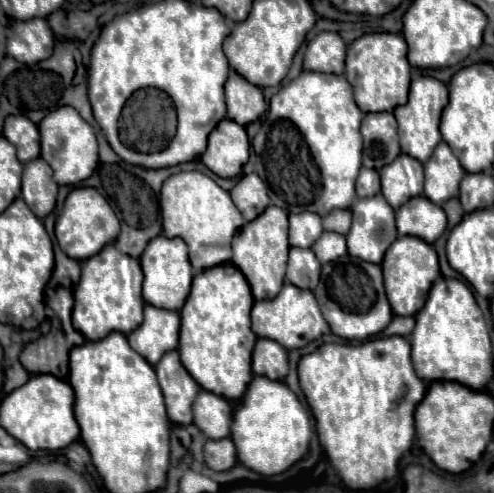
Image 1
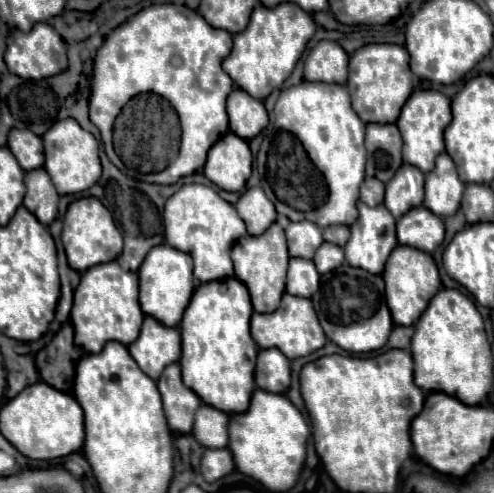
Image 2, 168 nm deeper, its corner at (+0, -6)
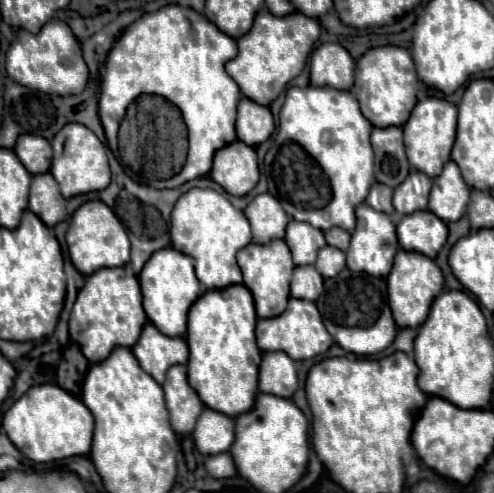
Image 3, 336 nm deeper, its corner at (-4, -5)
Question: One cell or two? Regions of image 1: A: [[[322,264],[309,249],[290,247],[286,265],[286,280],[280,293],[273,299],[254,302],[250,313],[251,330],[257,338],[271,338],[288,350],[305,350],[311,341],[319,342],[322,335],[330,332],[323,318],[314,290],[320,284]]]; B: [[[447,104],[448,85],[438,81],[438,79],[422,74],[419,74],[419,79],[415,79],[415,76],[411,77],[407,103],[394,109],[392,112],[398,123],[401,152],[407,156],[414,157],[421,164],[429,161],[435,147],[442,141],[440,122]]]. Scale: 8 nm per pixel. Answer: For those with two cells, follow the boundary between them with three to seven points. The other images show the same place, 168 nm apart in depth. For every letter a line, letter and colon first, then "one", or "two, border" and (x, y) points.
A: two, border (285, 281), (301, 288), (307, 288), (313, 292)
B: one

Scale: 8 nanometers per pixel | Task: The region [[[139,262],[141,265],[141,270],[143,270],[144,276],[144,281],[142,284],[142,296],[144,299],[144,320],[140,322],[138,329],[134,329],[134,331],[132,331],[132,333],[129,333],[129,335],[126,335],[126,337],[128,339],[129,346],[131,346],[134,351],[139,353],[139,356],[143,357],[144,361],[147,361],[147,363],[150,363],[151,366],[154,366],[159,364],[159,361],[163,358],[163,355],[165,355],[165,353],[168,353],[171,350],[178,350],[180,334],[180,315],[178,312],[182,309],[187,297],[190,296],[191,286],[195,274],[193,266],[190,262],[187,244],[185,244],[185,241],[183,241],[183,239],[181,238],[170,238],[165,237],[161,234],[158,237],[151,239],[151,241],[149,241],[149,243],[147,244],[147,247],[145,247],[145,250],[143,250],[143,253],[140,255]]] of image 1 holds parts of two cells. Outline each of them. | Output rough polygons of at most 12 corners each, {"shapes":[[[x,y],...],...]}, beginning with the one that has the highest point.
{"shapes":[[[161,234],[139,262],[144,304],[179,312],[195,276],[185,241]],[[144,304],[144,320],[126,335],[151,366],[178,350],[180,315]]]}

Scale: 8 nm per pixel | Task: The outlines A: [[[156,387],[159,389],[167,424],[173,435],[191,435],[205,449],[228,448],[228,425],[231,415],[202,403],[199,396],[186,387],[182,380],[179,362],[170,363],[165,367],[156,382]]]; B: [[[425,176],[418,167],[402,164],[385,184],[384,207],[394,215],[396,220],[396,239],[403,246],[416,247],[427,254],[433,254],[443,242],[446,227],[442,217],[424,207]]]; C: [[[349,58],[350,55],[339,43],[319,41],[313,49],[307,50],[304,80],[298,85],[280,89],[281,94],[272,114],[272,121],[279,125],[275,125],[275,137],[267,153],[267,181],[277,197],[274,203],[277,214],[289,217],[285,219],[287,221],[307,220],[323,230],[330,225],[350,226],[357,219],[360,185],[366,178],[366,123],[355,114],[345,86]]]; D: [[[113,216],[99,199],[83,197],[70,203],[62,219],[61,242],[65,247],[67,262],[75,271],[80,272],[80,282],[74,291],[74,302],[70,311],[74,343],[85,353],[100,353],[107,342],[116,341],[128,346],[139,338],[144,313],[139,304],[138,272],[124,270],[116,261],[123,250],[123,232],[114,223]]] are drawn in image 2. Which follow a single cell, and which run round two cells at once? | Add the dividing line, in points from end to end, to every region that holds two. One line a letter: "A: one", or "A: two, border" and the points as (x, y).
A: two, border (202, 403), (194, 412), (191, 434)
B: two, border (423, 206), (413, 206), (396, 220)
C: two, border (304, 80), (324, 82), (344, 85)
D: two, border (115, 260), (95, 264), (86, 268), (81, 273)

